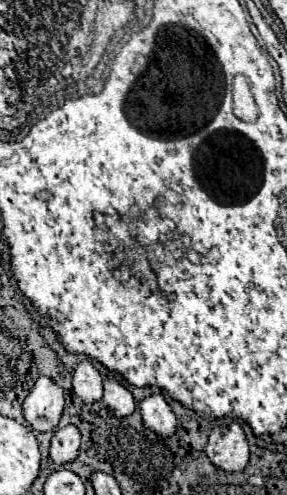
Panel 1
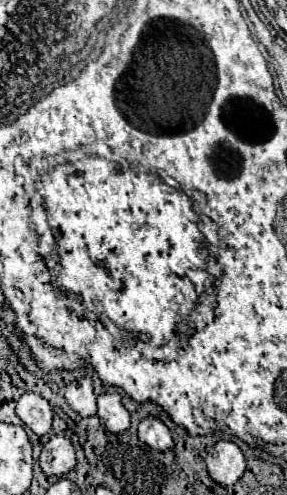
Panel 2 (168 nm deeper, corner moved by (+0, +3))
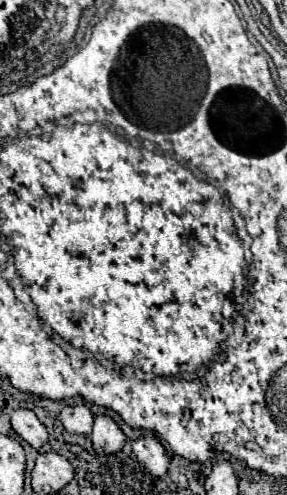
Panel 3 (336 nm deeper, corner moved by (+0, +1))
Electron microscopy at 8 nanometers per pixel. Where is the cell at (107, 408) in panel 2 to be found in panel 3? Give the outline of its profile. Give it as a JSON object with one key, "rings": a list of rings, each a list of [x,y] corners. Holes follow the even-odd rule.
{"rings":[[[97,415],[91,441],[93,441],[93,449],[99,455],[113,455],[123,449],[125,435],[109,415]]]}

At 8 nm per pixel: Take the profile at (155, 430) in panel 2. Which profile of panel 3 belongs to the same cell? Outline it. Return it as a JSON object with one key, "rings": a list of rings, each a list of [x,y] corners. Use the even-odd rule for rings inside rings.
{"rings":[[[153,435],[139,437],[139,439],[133,443],[133,453],[135,453],[139,465],[143,465],[155,479],[165,477],[169,459],[165,457],[163,445],[161,445]]]}

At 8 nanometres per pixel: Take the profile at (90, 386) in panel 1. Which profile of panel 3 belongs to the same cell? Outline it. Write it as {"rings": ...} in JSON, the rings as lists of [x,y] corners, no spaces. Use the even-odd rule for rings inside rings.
{"rings":[[[83,401],[67,403],[59,417],[61,417],[65,431],[73,433],[73,435],[89,435],[91,427],[93,427],[93,413],[89,411],[89,407]]]}

